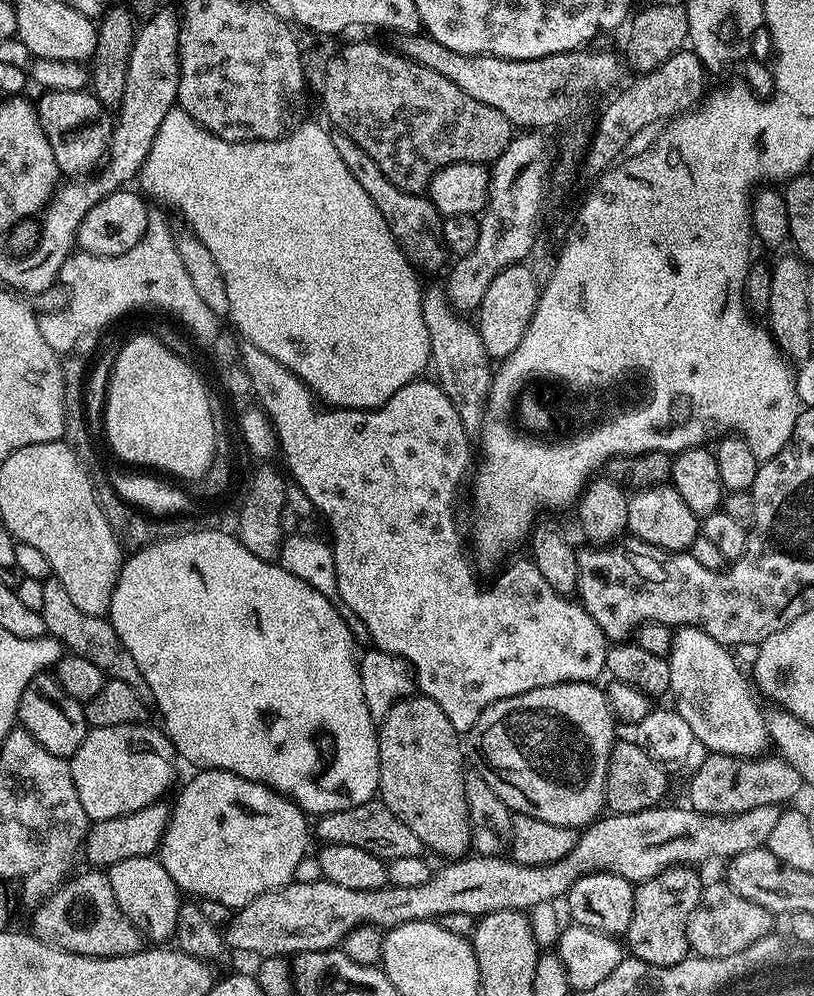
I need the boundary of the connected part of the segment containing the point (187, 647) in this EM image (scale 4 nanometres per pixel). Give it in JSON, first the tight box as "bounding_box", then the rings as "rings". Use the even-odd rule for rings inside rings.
{"bounding_box":[107,530,380,818],"rings":[[[185,530],[180,536],[160,540],[131,553],[120,565],[120,577],[116,579],[116,589],[108,607],[107,619],[112,621],[118,638],[124,640],[126,650],[130,650],[134,662],[138,662],[138,670],[152,691],[151,703],[154,708],[156,704],[164,719],[163,731],[171,740],[177,757],[183,763],[185,760],[193,764],[196,770],[217,768],[238,774],[250,782],[265,784],[288,797],[304,813],[316,818],[340,808],[365,804],[380,790],[380,738],[377,721],[373,720],[370,710],[366,710],[357,656],[358,645],[352,639],[349,621],[344,621],[345,613],[333,601],[318,594],[314,586],[302,582],[302,578],[294,578],[294,574],[281,568],[279,563],[250,554],[250,550],[246,550],[246,546],[242,546],[233,533],[231,536],[228,532],[215,532],[205,534],[203,531]]]}

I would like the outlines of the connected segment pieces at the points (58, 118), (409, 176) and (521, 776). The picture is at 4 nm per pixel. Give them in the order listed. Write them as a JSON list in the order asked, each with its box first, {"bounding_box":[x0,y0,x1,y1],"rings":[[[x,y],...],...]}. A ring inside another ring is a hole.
[{"bounding_box":[38,90,114,178],"rings":[[[88,90],[44,92],[41,97],[38,100],[40,121],[50,142],[50,150],[54,150],[54,162],[58,162],[61,173],[68,178],[84,178],[95,173],[107,157],[108,146],[112,143],[114,120],[108,117],[111,115],[104,104],[98,102],[98,98]]]},{"bounding_box":[322,44,514,193],"rings":[[[348,44],[332,61],[328,60],[323,65],[322,78],[324,78],[324,112],[332,119],[331,127],[338,132],[345,132],[358,146],[366,152],[378,164],[378,169],[386,176],[389,182],[393,183],[399,191],[413,193],[427,193],[428,183],[442,170],[451,164],[483,164],[491,165],[500,157],[502,150],[510,146],[514,135],[514,125],[508,121],[506,114],[499,110],[494,110],[494,106],[486,106],[486,102],[478,102],[475,98],[470,98],[470,94],[458,90],[450,78],[442,78],[442,74],[434,74],[434,70],[426,70],[426,66],[418,66],[414,61],[407,60],[400,55],[399,51],[387,52],[384,48],[379,48],[376,44]]]},{"bounding_box":[462,682,618,830],"rings":[[[592,682],[555,684],[538,690],[530,690],[526,694],[518,694],[514,698],[502,698],[491,704],[486,710],[482,710],[482,714],[476,719],[472,729],[463,737],[462,747],[471,771],[483,778],[486,786],[490,786],[490,790],[494,790],[496,799],[501,800],[509,812],[530,818],[542,818],[542,822],[551,822],[554,826],[570,826],[577,830],[583,829],[601,815],[602,809],[605,807],[604,775],[608,769],[608,753],[611,752],[612,745],[618,739],[618,733],[616,733],[618,724],[608,706],[605,691],[596,687],[598,686]]]}]

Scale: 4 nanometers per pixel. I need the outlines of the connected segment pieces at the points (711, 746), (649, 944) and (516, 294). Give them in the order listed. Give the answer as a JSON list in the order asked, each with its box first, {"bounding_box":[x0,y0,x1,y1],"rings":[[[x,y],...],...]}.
[{"bounding_box":[667,628,770,758],"rings":[[[701,628],[675,629],[672,650],[667,655],[672,687],[670,696],[676,699],[676,712],[682,714],[690,730],[694,730],[697,745],[705,744],[709,753],[721,752],[727,756],[756,758],[770,744],[768,721],[765,713],[760,713],[761,701],[745,669],[743,672],[736,665],[731,654],[727,647]]]},{"bounding_box":[626,866,702,968],"rings":[[[671,866],[635,885],[634,912],[626,933],[627,951],[635,959],[665,968],[690,955],[686,926],[690,922],[690,914],[694,914],[698,906],[702,891],[702,879],[696,872],[699,871],[692,866]]]},{"bounding_box":[478,263,538,361],"rings":[[[523,263],[515,264],[509,268],[503,268],[490,282],[486,290],[486,298],[482,298],[478,309],[478,327],[480,338],[486,354],[493,361],[503,361],[509,356],[522,340],[522,334],[526,332],[526,326],[536,309],[536,297],[538,295],[538,280],[532,277],[532,272]]]}]

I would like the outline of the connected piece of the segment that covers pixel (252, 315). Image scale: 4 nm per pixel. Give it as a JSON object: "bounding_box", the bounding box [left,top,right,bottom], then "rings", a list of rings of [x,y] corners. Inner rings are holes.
{"bounding_box":[138,106,432,408],"rings":[[[177,106],[168,111],[166,118],[162,118],[162,126],[158,126],[158,134],[150,146],[150,154],[146,154],[146,162],[140,168],[138,188],[145,197],[157,196],[160,200],[177,204],[188,223],[185,225],[195,236],[202,238],[206,250],[214,254],[214,262],[218,262],[218,270],[222,270],[222,278],[226,278],[226,295],[230,298],[228,316],[236,323],[243,339],[254,342],[258,350],[266,350],[270,358],[295,374],[313,397],[321,401],[324,399],[325,405],[334,408],[380,408],[391,396],[398,394],[402,386],[421,379],[432,359],[430,334],[426,330],[426,318],[422,318],[424,294],[419,280],[421,277],[404,256],[391,232],[391,226],[374,206],[370,195],[362,190],[358,178],[354,178],[354,174],[346,170],[346,162],[342,162],[338,150],[334,150],[332,132],[325,128],[320,124],[304,122],[280,140],[248,140],[244,144],[235,144],[206,131],[196,119],[186,114],[184,108]]]}

